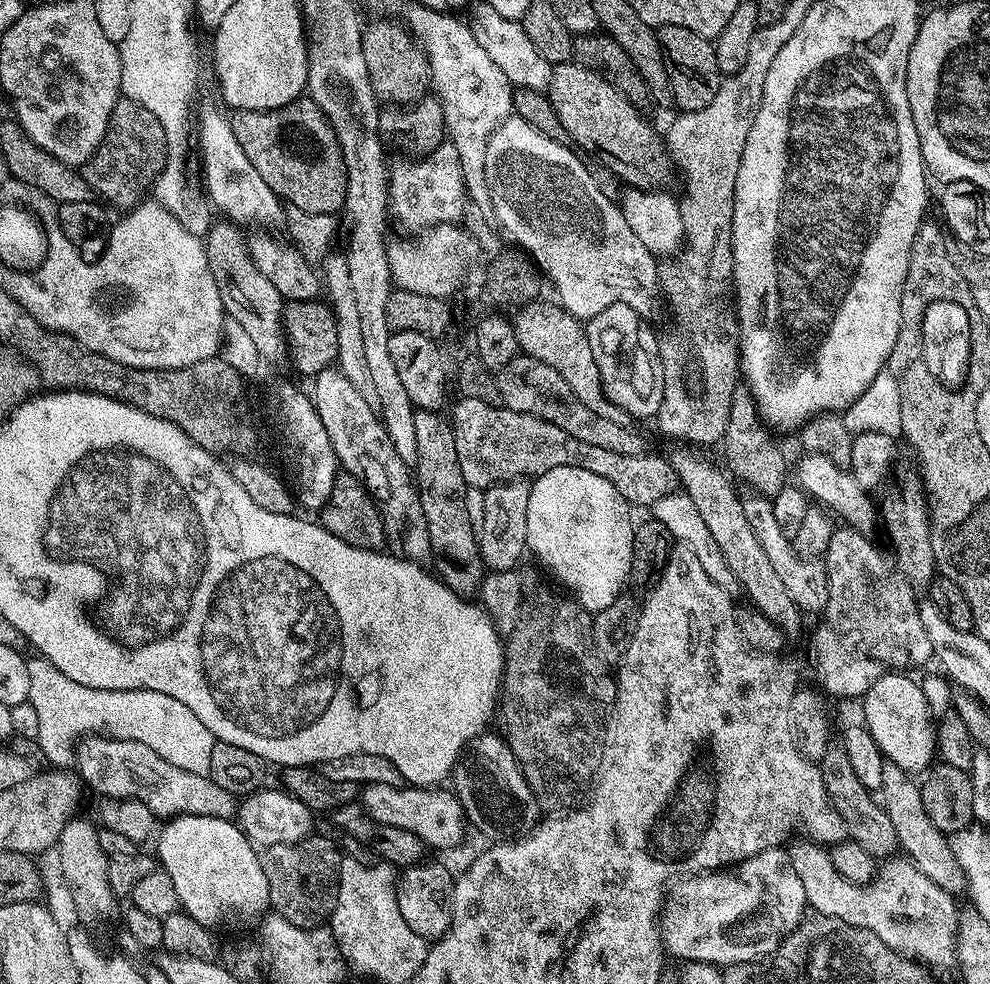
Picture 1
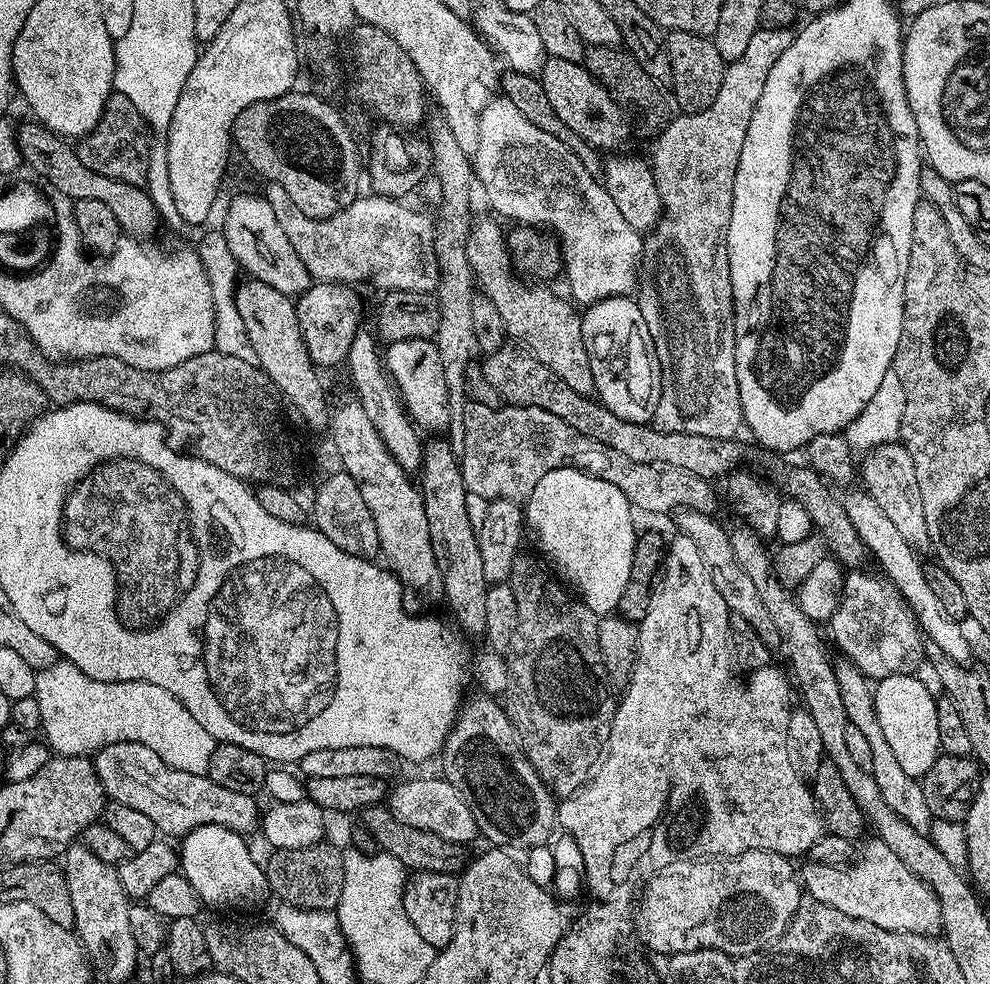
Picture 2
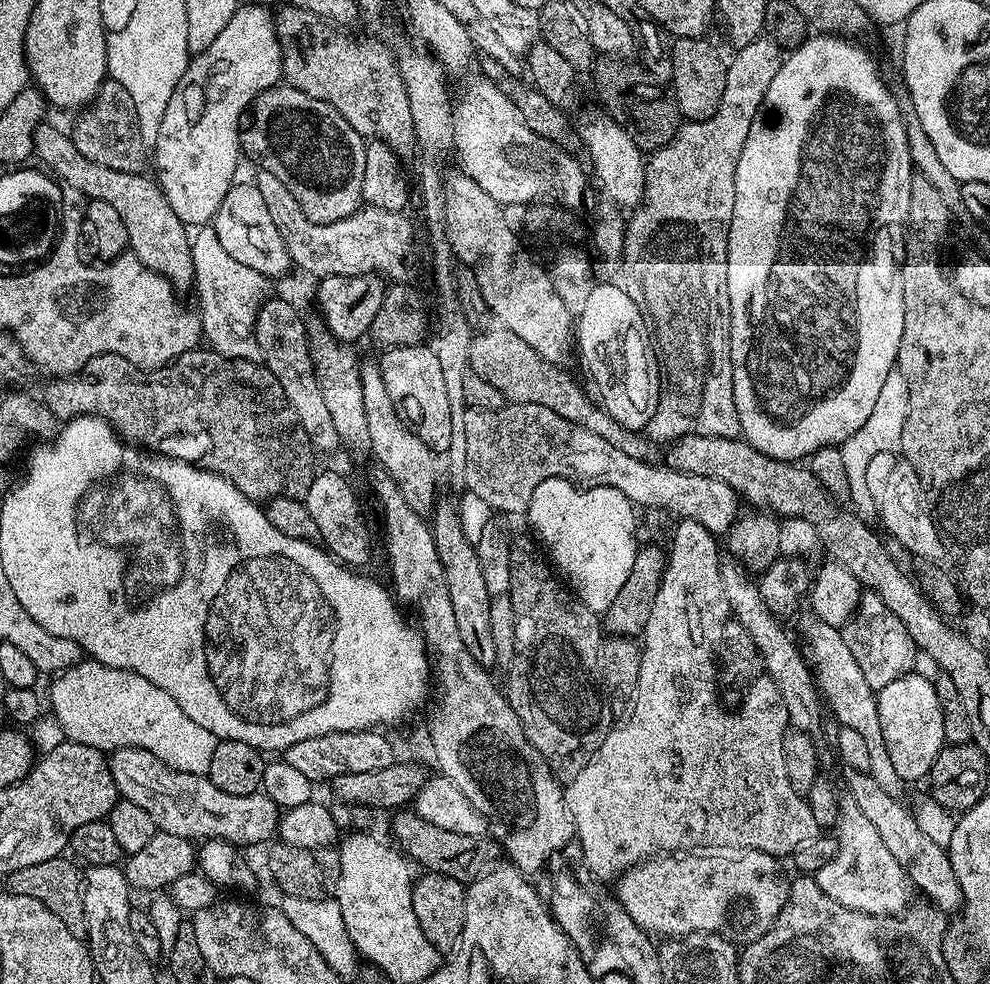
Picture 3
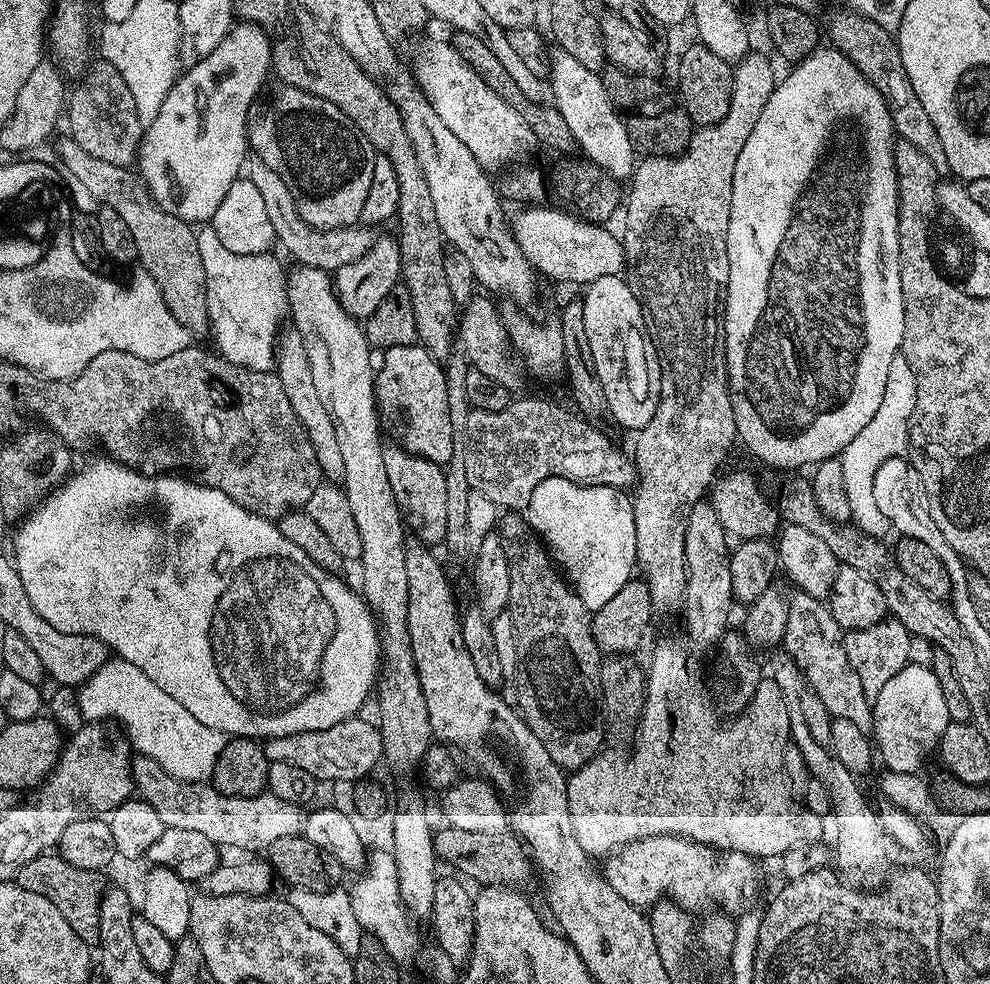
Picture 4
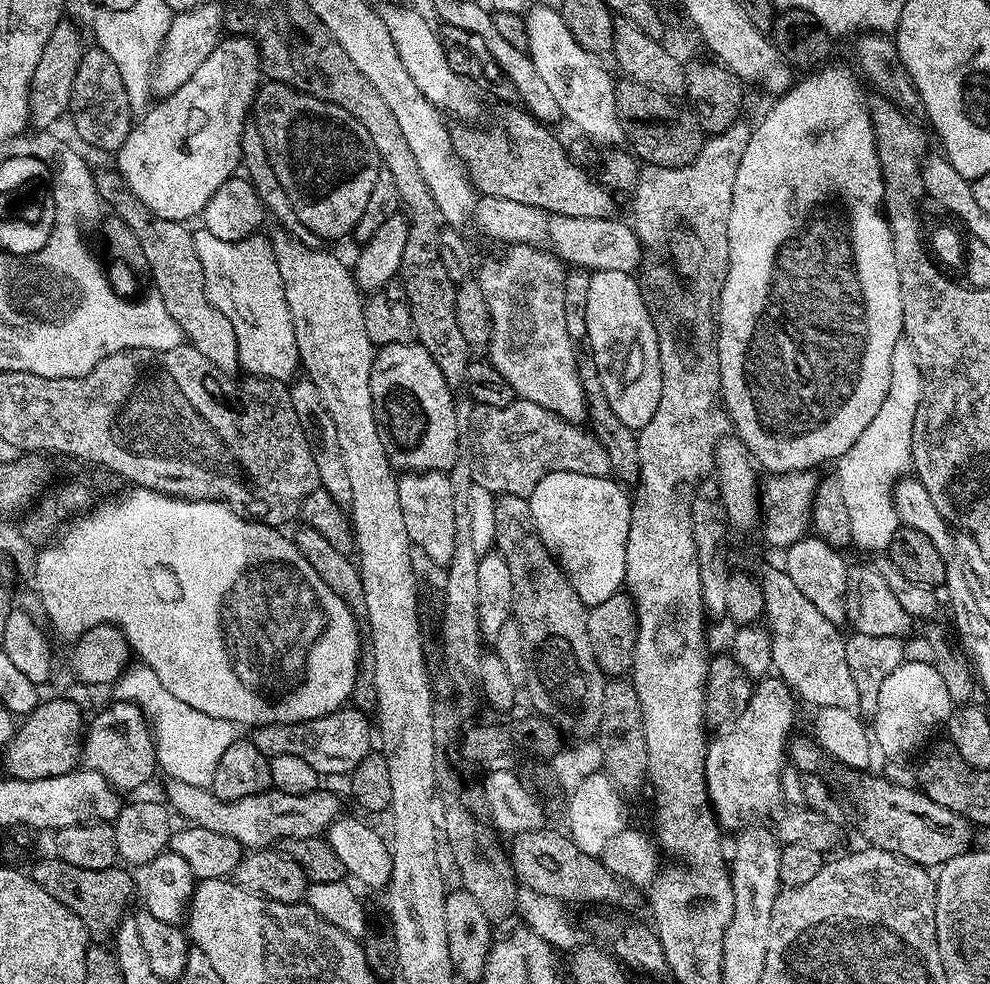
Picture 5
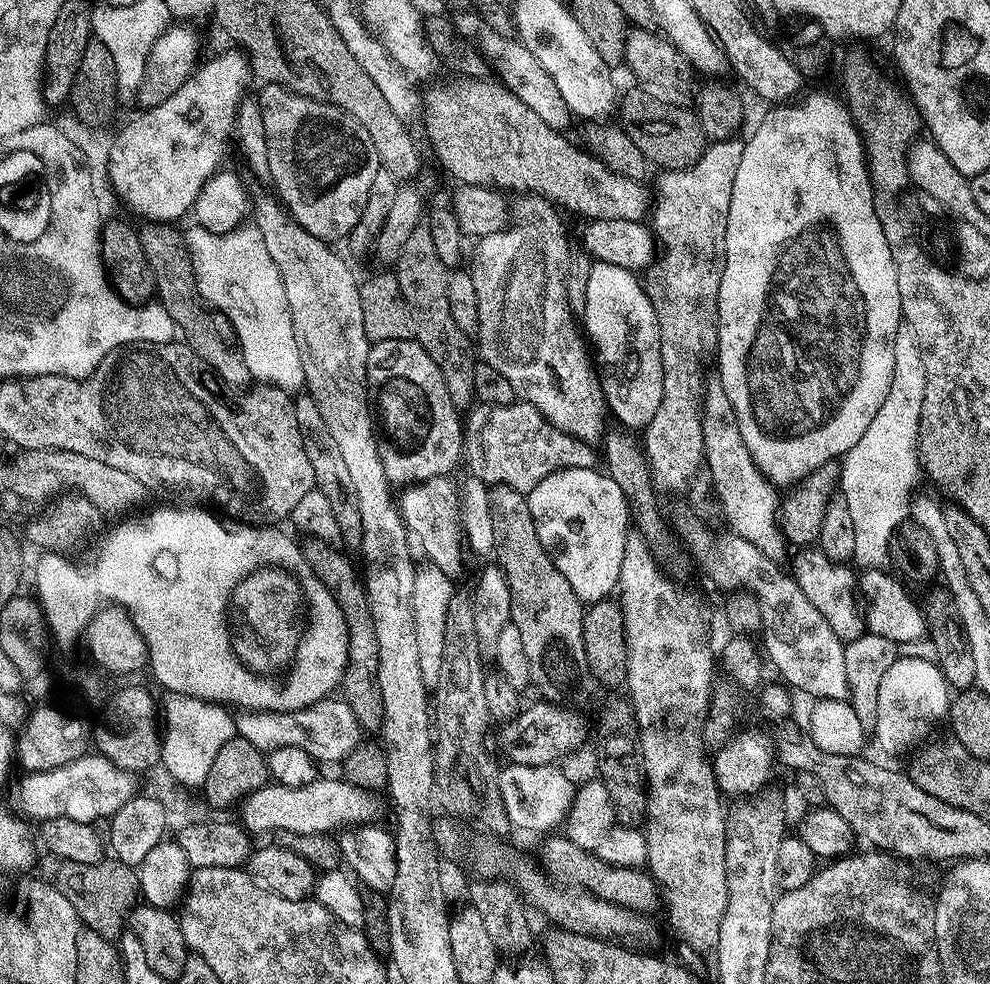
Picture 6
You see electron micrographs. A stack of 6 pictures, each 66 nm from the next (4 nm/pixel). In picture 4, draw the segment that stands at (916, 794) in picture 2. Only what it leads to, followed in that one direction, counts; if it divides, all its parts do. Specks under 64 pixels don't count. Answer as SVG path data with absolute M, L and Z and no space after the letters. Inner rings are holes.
M796 590L788 596L788 632L782 641L783 651L801 668L802 674L822 700L830 716L854 722L858 730L871 733L872 701L866 698L858 674L850 666L844 649L845 633L834 622L827 603ZM794 593L794 594L793 594Z

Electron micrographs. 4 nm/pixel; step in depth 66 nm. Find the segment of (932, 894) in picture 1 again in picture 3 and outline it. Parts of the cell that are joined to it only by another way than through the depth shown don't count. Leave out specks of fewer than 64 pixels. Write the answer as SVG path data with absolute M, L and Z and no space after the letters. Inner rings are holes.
M851 796L841 799L837 821L839 850L826 866L814 874L819 888L848 909L870 913L875 916L899 915L908 907L911 881L894 859L894 854L884 845L878 830L863 817L860 808ZM908 904L908 905L907 905Z

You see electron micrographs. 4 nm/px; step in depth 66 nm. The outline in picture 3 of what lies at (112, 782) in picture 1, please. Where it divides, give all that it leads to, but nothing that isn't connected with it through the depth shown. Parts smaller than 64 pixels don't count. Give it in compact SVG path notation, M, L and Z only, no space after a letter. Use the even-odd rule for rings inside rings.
M141 748L115 749L108 756L108 769L117 793L146 810L157 830L166 834L178 834L178 838L193 842L224 840L237 846L271 841L277 835L282 812L269 796L226 794L226 790L218 790L207 776L174 770L154 758L150 750Z

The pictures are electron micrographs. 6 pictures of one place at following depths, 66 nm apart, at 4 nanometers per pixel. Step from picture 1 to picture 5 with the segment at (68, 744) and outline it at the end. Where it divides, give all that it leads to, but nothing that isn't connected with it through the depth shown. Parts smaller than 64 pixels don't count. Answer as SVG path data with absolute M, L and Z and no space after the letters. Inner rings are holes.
M129 666L115 680L115 699L131 700L139 704L144 712L144 719L152 730L152 738L156 742L156 763L159 771L165 772L168 780L186 782L186 786L198 786L211 789L214 782L214 770L218 770L218 761L222 754L238 738L237 725L222 718L210 718L210 714L202 714L202 710L194 710L182 702L182 698L174 698L162 682L158 682L158 674L143 666Z

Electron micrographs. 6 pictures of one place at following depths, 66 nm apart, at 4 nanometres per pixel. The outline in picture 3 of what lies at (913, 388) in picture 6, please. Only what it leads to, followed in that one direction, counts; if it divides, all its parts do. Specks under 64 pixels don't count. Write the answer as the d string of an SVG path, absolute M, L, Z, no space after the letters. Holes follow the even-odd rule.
M894 370L886 378L882 391L878 393L878 402L874 402L874 410L870 418L866 418L866 426L858 430L850 438L846 438L844 444L839 445L842 459L846 465L846 478L850 482L850 494L848 500L857 516L872 518L876 516L874 498L870 498L870 486L866 486L866 469L870 462L883 452L894 452L900 447L902 438L902 426L906 426L906 414L910 406L910 386L906 384L906 378L898 370Z

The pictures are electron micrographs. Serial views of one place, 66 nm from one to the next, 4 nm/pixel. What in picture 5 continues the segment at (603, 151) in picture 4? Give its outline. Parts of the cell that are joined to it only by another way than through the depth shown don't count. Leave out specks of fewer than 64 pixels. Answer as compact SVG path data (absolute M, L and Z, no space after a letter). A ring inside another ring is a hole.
M544 4L538 5L537 8L529 7L524 16L524 29L528 39L526 51L532 57L538 74L549 87L552 103L558 109L559 115L561 112L582 135L589 136L596 144L621 143L620 119L616 117L616 84L611 74L604 69L605 61L601 57L590 54L580 45L557 9L555 12Z

